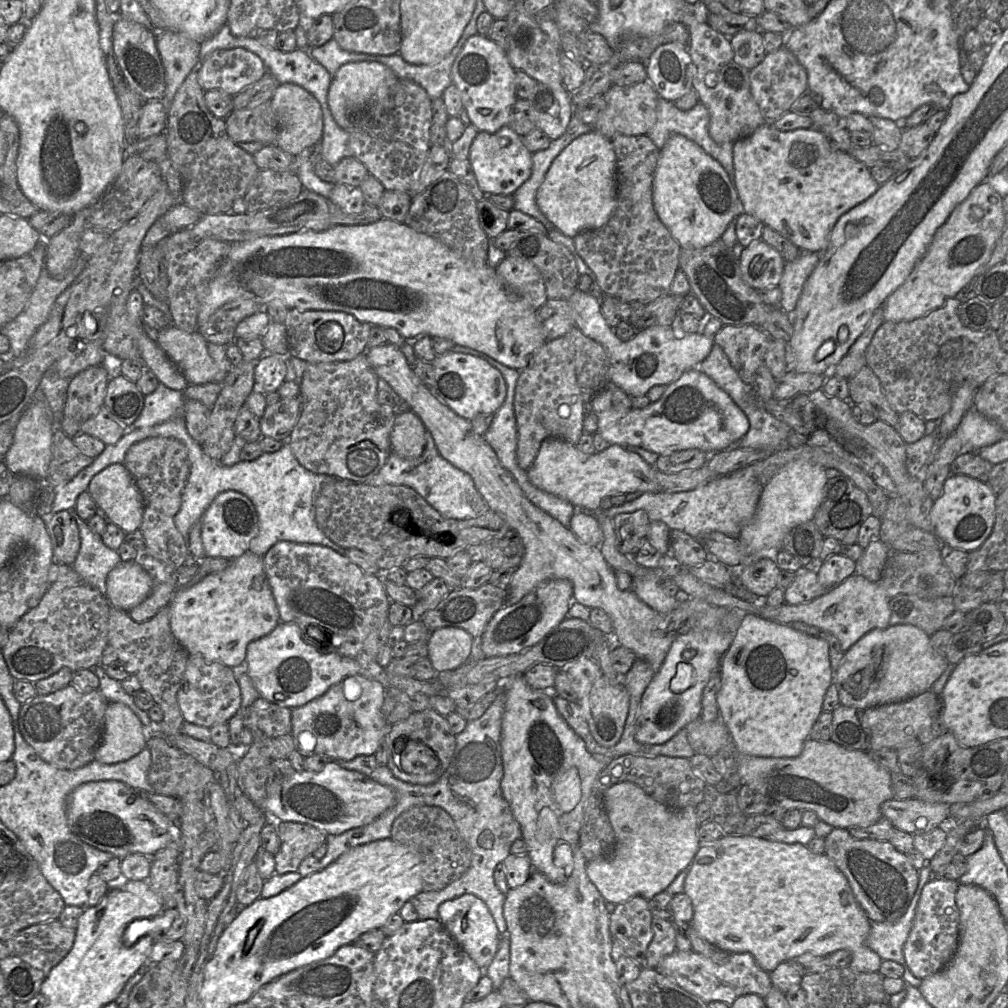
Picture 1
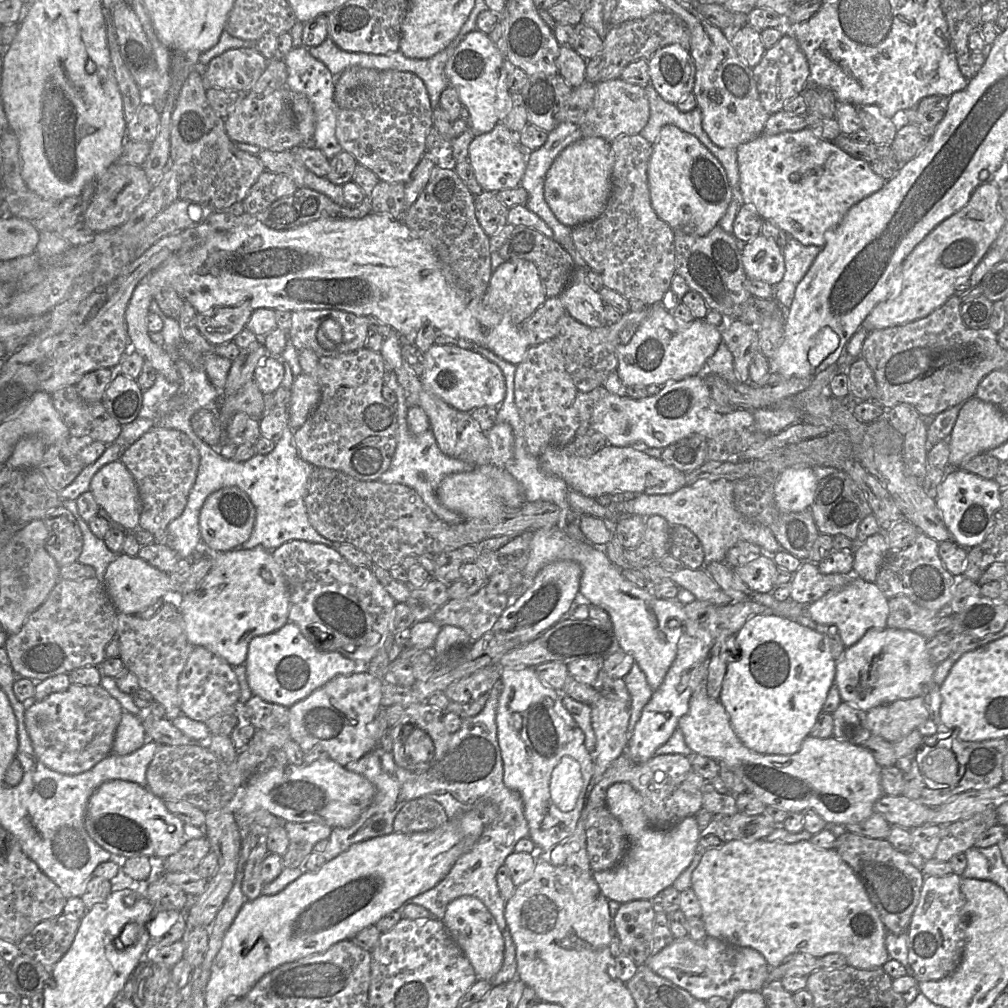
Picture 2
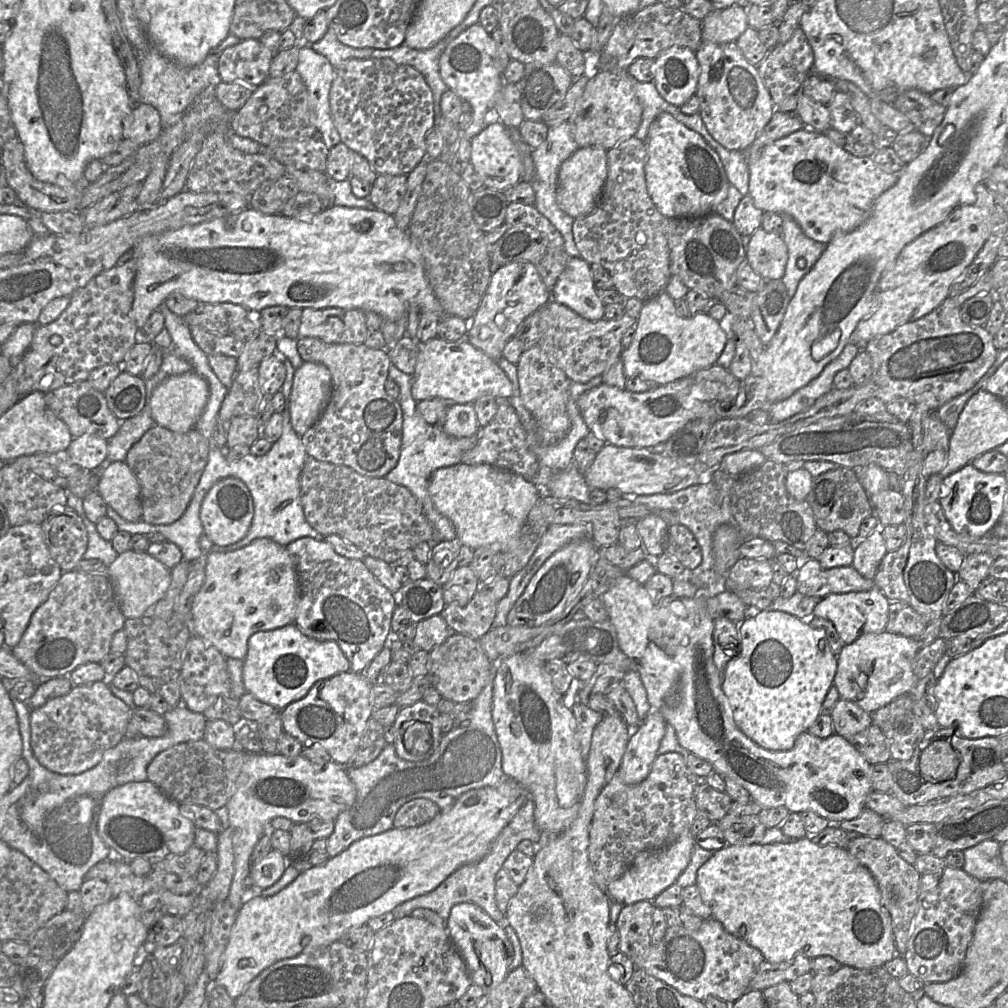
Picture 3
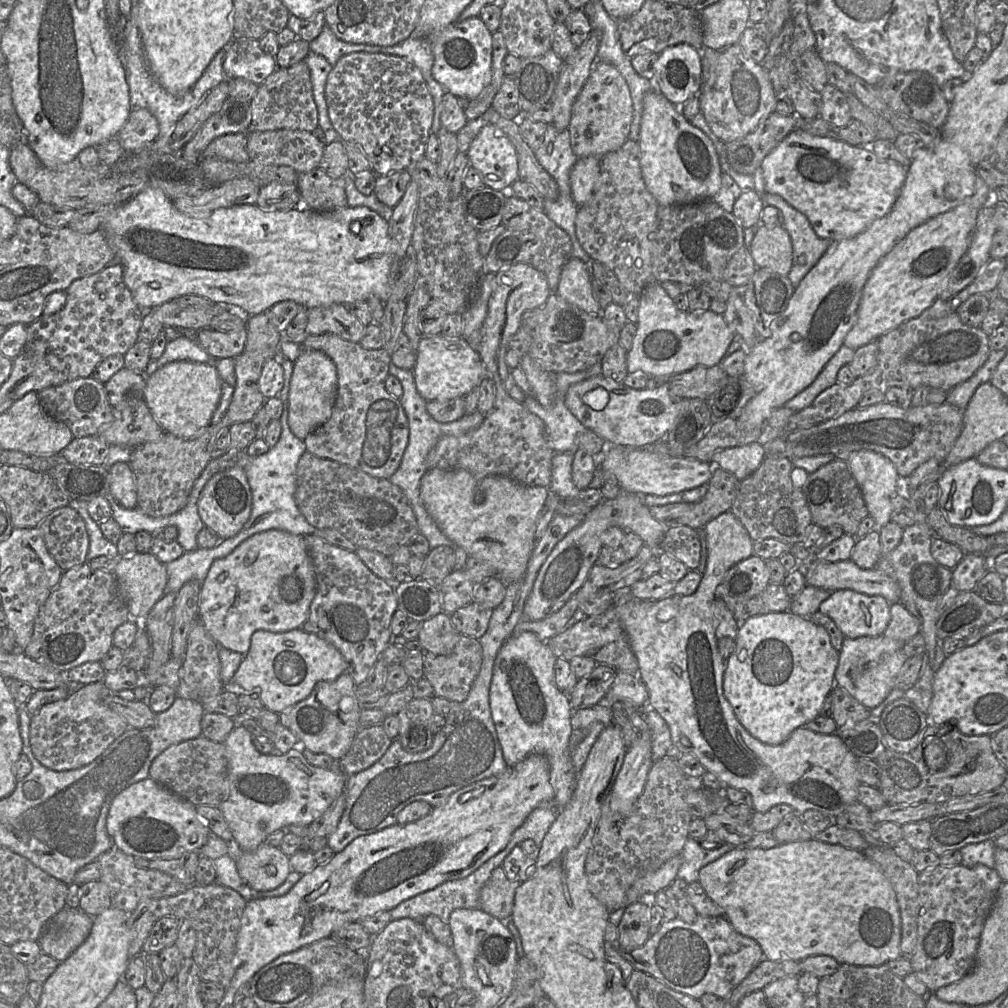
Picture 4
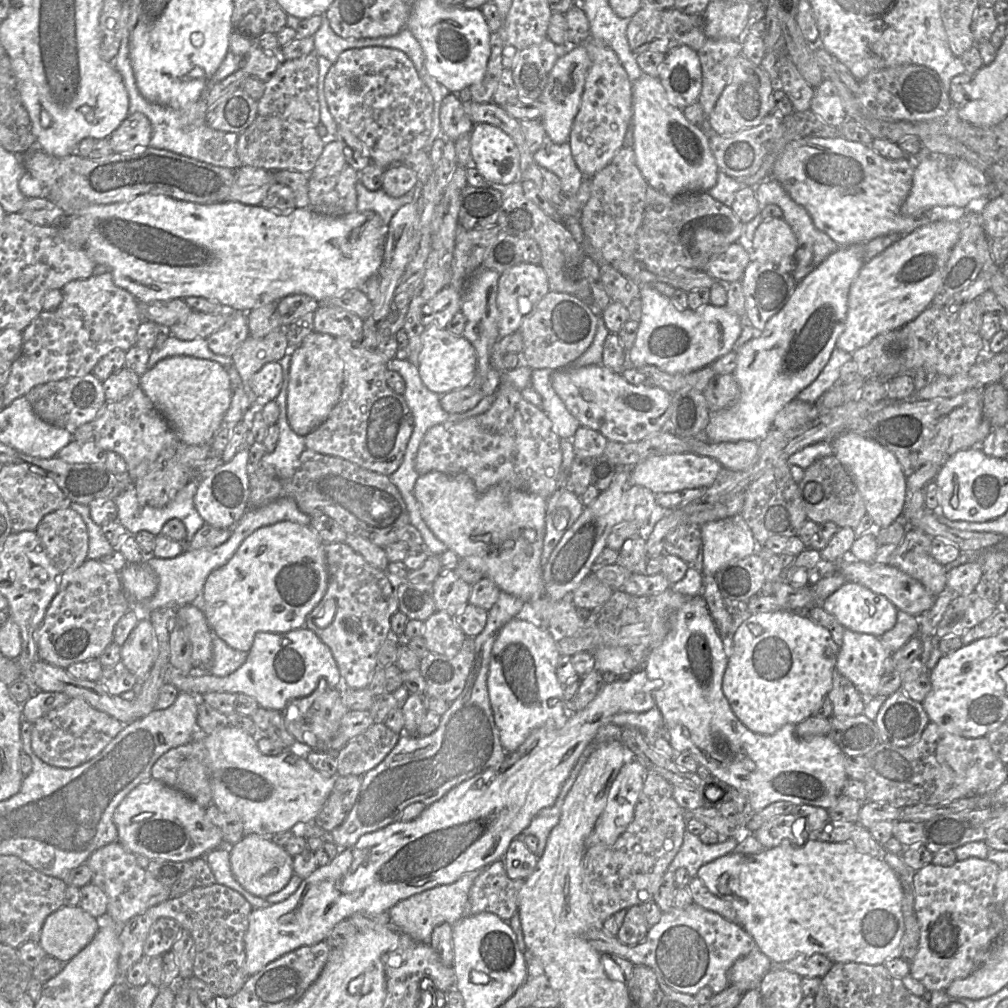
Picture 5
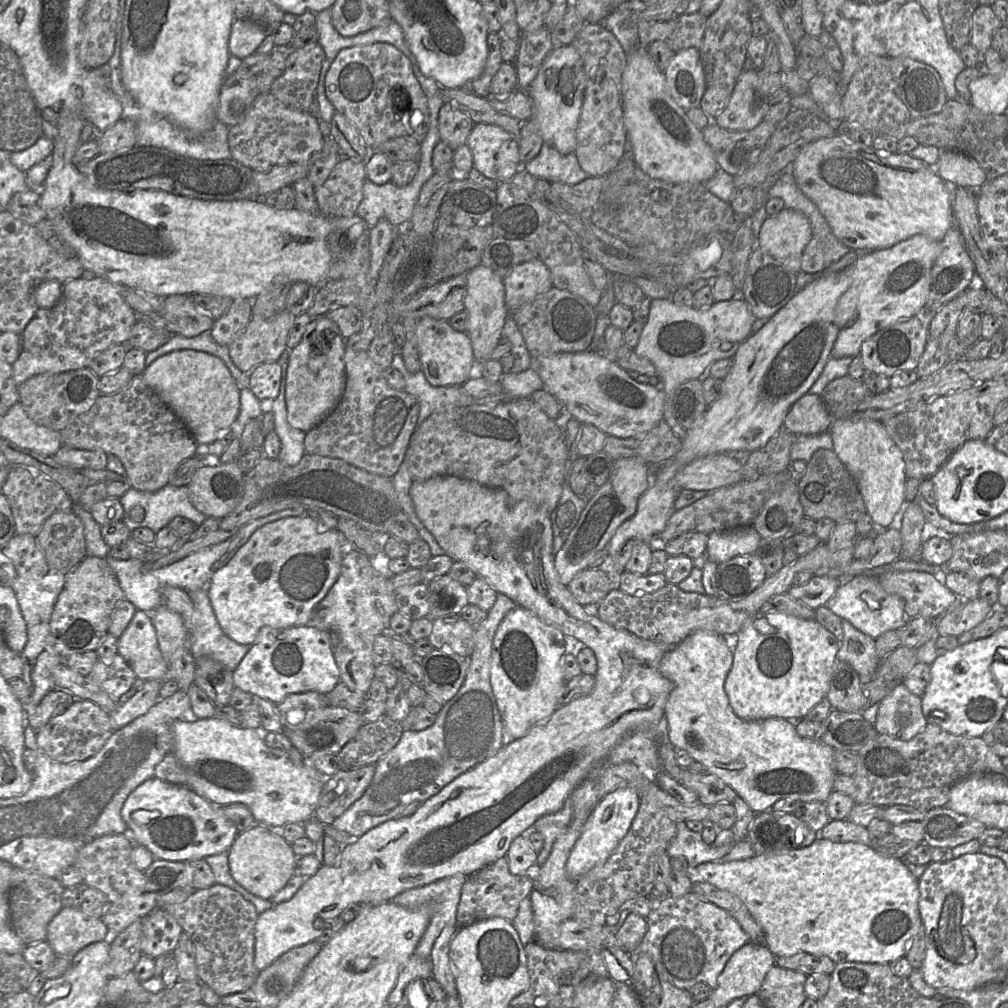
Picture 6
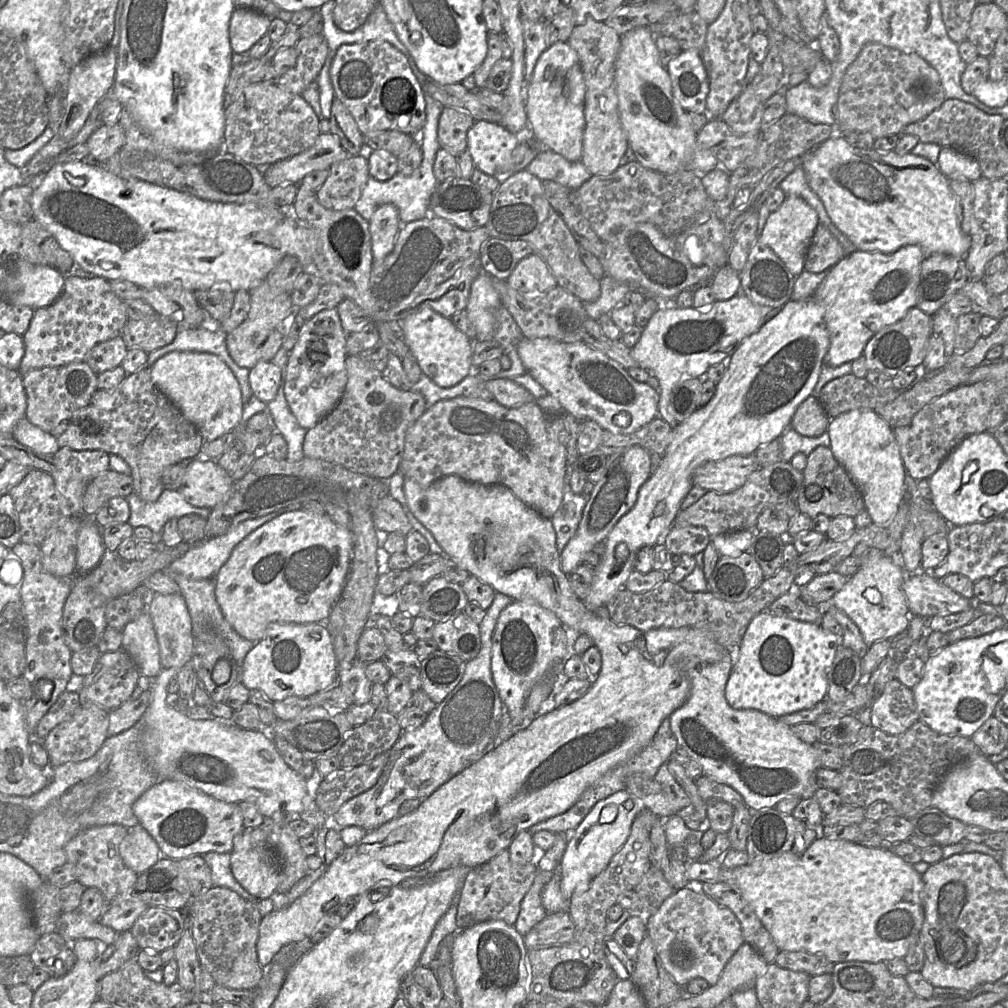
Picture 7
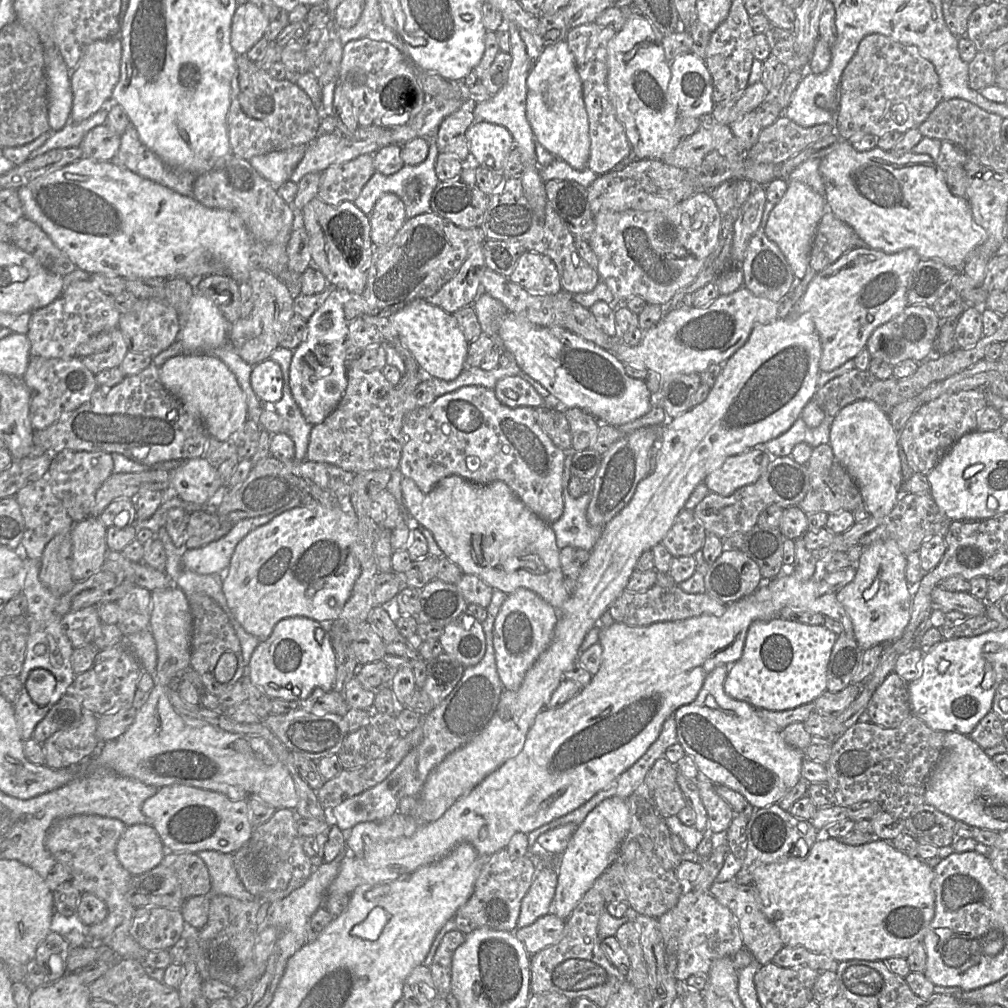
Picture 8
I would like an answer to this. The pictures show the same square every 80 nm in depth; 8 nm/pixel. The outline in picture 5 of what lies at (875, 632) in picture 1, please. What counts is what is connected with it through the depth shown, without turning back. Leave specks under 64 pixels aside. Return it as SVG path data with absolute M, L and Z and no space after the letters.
M844 629L836 670L848 678L864 698L878 695L885 661L891 655L879 637Z

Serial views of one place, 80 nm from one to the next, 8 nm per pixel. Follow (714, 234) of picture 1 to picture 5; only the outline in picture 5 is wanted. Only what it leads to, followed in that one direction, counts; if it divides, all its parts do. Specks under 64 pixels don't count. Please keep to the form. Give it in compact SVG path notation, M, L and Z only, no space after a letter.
M647 74L632 84L633 149L636 163L654 189L670 196L707 192L717 183L718 166L707 134L670 104L658 77Z

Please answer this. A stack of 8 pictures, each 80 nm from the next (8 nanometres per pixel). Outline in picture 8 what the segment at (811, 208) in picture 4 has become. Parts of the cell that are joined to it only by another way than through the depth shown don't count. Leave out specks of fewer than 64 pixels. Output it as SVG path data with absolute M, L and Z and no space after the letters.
M841 140L835 150L821 159L819 171L825 185L827 210L851 226L868 248L887 254L912 248L921 259L937 260L963 271L968 256L986 240L986 233L974 223L968 199L951 193L944 171L927 154L908 152L895 156L878 147L859 152L850 141Z

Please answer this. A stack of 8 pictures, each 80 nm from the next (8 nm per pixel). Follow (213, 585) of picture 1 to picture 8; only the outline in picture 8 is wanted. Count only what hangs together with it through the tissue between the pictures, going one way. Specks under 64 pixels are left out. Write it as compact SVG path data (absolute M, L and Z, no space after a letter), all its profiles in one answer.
M320 503L310 506L300 506L288 510L268 523L250 531L236 546L231 557L228 568L223 574L222 589L230 608L230 611L244 628L244 630L260 639L266 640L273 631L274 626L282 619L295 616L304 616L318 622L334 621L350 598L356 579L360 573L360 562L362 560L362 544L358 533L358 522L354 512L344 512L341 508L330 509Z

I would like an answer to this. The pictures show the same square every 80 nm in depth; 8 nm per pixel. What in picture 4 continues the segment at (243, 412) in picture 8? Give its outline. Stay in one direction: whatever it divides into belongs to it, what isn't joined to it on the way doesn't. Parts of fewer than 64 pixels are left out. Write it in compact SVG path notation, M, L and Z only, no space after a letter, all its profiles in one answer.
M174 361L146 376L145 381L144 400L164 432L191 440L210 426L220 401L222 383L213 364Z

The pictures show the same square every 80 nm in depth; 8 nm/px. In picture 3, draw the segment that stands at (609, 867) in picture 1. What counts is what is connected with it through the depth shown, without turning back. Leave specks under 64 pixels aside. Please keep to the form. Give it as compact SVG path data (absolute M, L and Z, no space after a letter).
M684 830L676 841L662 850L640 853L622 876L610 882L606 893L611 901L633 904L638 901L653 901L662 891L676 882L688 866L696 837L690 830Z

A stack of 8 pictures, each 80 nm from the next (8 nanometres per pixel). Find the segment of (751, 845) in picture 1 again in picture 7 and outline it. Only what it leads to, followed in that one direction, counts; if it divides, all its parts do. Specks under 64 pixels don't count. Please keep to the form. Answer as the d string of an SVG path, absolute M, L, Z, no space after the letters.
M818 837L802 854L783 853L768 861L733 869L690 861L687 865L690 885L724 882L739 888L779 951L806 951L821 954L832 963L849 961L888 962L904 958L924 921L923 881L913 865L887 848L870 848L841 839Z

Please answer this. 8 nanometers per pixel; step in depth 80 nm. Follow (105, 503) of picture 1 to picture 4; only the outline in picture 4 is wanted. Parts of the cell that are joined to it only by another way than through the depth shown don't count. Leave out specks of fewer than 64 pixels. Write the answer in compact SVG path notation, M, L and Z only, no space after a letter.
M118 462L108 469L109 496L126 509L137 507L137 487L129 463Z

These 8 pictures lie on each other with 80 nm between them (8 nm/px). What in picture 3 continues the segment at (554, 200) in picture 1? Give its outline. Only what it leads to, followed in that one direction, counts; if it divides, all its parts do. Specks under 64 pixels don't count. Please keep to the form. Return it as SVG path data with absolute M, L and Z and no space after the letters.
M579 147L559 169L556 200L572 218L590 214L597 206L607 178L607 150L602 147Z

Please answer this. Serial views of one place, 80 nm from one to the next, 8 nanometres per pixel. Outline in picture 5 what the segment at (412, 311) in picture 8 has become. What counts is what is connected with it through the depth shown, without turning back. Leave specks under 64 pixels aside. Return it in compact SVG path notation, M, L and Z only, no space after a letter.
M435 325L424 328L418 370L423 384L432 392L444 395L471 384L476 372L475 348L463 335L454 335Z

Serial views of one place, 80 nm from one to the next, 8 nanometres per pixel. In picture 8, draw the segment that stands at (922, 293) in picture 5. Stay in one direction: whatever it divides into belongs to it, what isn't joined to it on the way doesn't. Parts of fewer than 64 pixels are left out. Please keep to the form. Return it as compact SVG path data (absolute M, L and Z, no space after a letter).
M862 246L851 249L816 274L791 315L810 314L822 345L821 371L832 371L854 359L866 347L869 337L879 326L899 315L908 306L909 279L920 260L912 248L887 254Z

